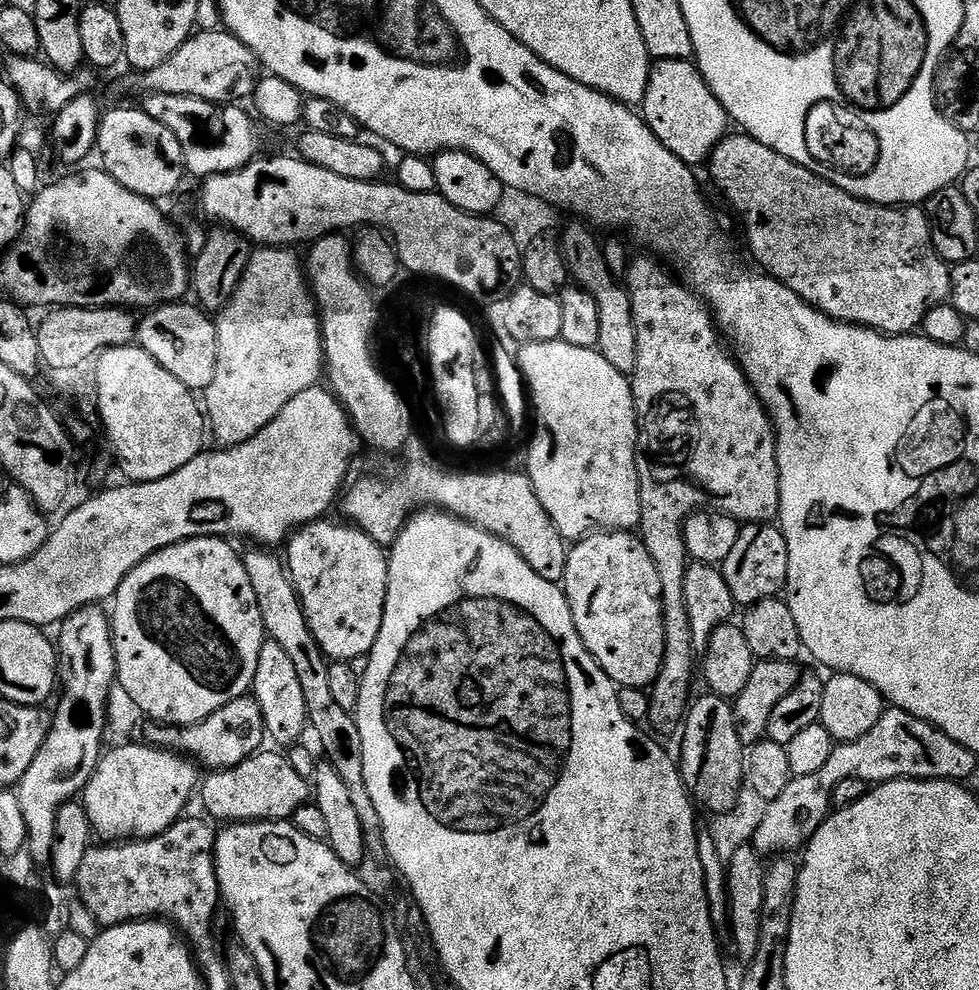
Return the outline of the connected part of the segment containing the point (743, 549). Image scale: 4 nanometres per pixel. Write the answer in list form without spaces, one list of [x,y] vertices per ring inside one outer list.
[[[772,522],[745,523],[738,534],[738,542],[734,542],[722,565],[726,586],[730,586],[730,594],[740,606],[779,597],[788,587],[789,570],[790,550],[786,538]]]

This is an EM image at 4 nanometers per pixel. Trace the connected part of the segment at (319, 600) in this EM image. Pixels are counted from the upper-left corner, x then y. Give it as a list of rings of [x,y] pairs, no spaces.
[[[321,518],[297,528],[286,541],[286,571],[296,588],[296,597],[304,607],[306,622],[325,657],[332,662],[356,662],[359,656],[360,659],[367,657],[382,630],[388,585],[388,552],[360,528],[348,522],[339,523],[335,524],[332,518]]]

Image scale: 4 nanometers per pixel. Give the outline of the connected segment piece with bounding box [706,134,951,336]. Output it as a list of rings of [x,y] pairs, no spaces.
[[[729,134],[724,141],[714,149],[706,168],[712,171],[712,180],[720,187],[722,195],[728,199],[728,204],[740,215],[740,220],[745,224],[744,232],[748,235],[748,248],[752,251],[752,256],[761,264],[769,276],[775,280],[781,280],[794,294],[798,294],[812,307],[819,312],[825,312],[833,320],[839,320],[842,324],[854,324],[862,328],[870,328],[889,336],[902,336],[912,334],[923,325],[926,314],[934,306],[945,303],[951,294],[951,271],[949,265],[936,252],[932,244],[932,235],[928,218],[924,214],[923,207],[920,206],[881,206],[870,204],[867,200],[859,200],[857,196],[851,196],[846,190],[818,178],[810,170],[795,164],[791,158],[783,153],[776,152],[772,145],[758,142],[756,137],[747,134]]]

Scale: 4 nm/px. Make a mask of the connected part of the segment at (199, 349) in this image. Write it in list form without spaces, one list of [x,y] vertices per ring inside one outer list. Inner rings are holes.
[[[168,303],[151,309],[137,325],[136,342],[188,389],[203,392],[213,381],[217,366],[216,323],[202,308],[186,303]]]

